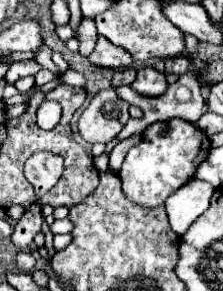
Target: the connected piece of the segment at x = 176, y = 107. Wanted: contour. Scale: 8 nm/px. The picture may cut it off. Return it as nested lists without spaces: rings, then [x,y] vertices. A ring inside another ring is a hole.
[[[194,69],[188,71],[188,73],[184,73],[182,77],[178,77],[176,83],[168,85],[168,91],[166,91],[164,95],[160,95],[158,99],[148,99],[148,97],[144,97],[144,95],[134,95],[134,91],[132,91],[130,87],[118,87],[116,91],[118,91],[120,99],[128,101],[130,105],[138,105],[138,107],[142,109],[142,113],[144,113],[144,119],[132,121],[130,125],[126,125],[126,127],[106,145],[106,151],[104,151],[106,155],[110,155],[110,151],[112,151],[122,139],[134,135],[134,131],[144,131],[146,127],[150,127],[150,125],[156,123],[156,121],[170,121],[170,119],[178,117],[178,119],[184,119],[184,121],[188,121],[188,123],[198,123],[198,119],[200,119],[200,117],[204,115],[204,111],[206,111],[206,103],[204,103],[204,97],[202,97],[202,85],[198,83]]]

